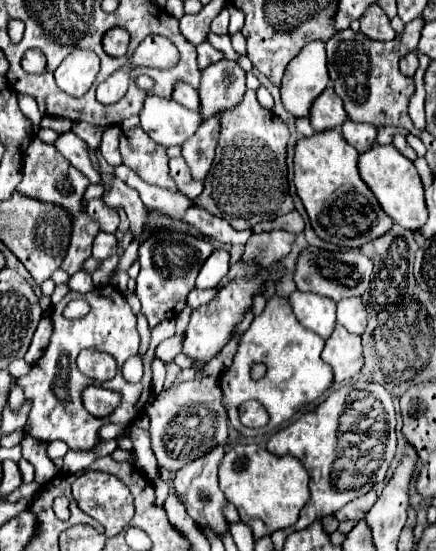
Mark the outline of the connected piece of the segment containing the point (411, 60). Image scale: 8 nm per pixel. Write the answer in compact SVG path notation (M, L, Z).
M414 52L406 54L406 56L400 60L400 72L402 72L404 76L412 76L412 74L416 72L416 68L418 68L418 56L416 56Z

